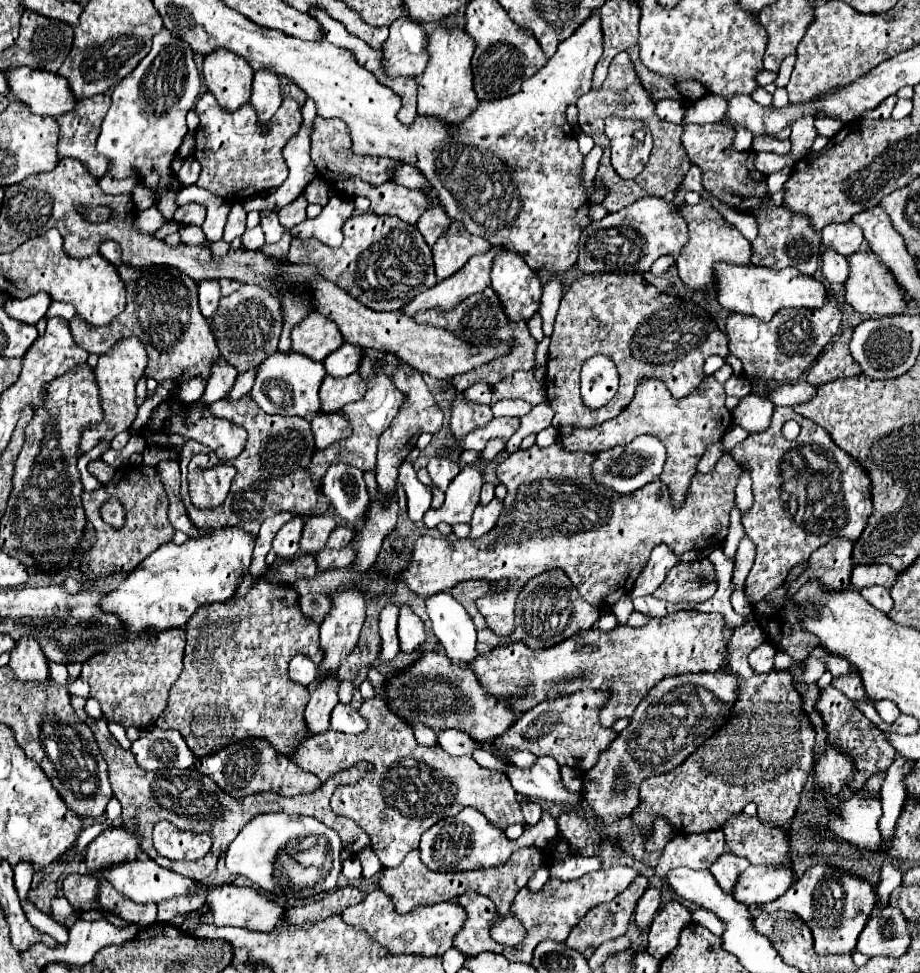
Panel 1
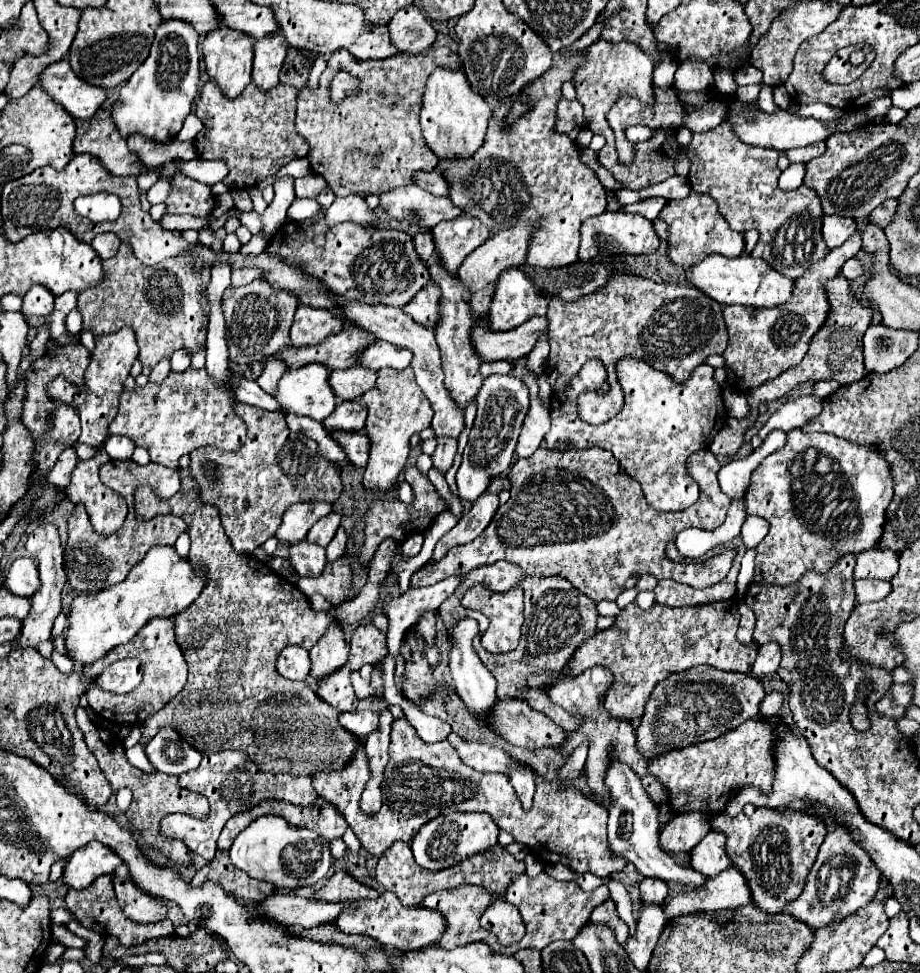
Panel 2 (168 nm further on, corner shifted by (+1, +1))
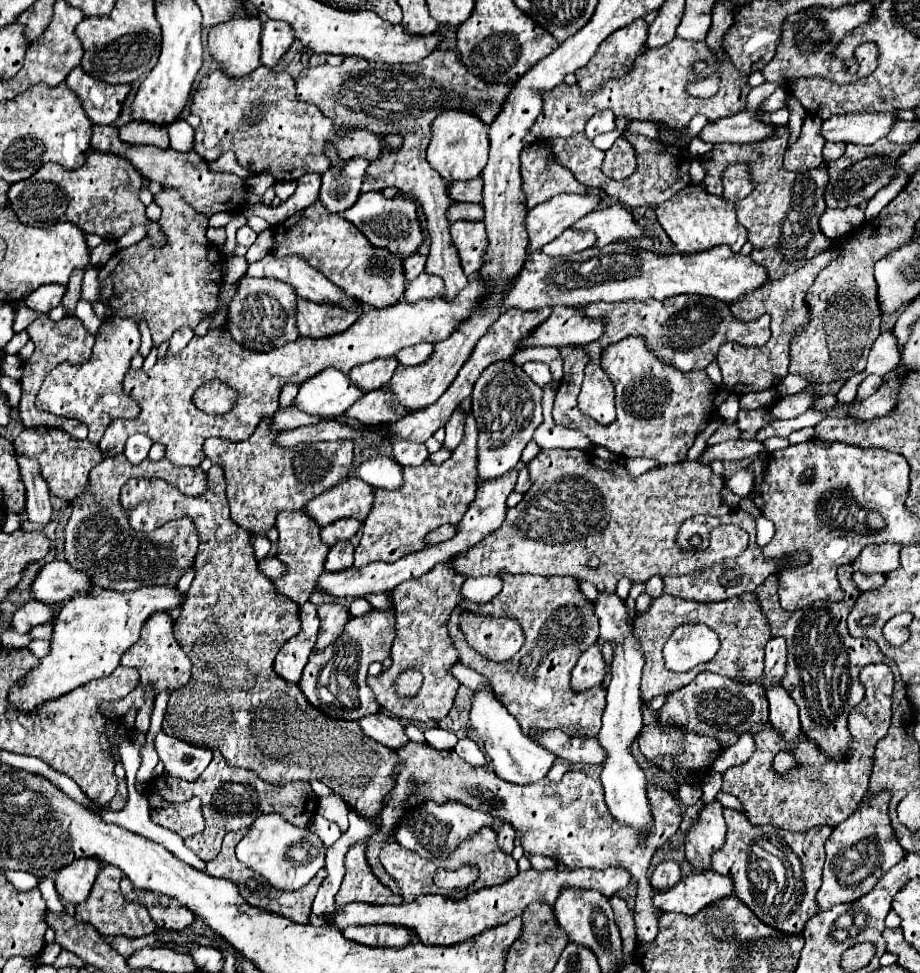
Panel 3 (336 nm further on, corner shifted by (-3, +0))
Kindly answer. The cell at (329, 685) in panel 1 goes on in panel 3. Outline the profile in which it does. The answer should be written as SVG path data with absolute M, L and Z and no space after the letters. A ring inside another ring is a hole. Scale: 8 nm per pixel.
M321 604L317 608L317 616L321 620L321 626L315 650L325 650L333 642L337 642L337 638L343 634L343 628L349 620L349 612L341 604Z

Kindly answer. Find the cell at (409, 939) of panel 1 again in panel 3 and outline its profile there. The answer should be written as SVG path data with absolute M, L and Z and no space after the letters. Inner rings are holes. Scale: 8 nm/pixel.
M377 924L377 926L347 926L343 930L345 938L353 942L361 942L365 946L407 946L415 932L407 926L393 924Z

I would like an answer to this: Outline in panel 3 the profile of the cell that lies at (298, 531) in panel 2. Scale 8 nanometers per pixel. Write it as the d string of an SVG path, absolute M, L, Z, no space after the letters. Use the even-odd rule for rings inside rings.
M347 478L345 484L337 484L321 496L315 496L303 512L321 528L339 518L357 518L363 522L373 504L373 490L373 486L359 478Z

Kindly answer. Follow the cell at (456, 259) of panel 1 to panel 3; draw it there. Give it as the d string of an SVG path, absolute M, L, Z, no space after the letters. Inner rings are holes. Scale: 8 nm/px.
M457 220L451 224L451 240L459 252L463 272L475 274L483 262L483 250L487 246L487 234L483 222Z

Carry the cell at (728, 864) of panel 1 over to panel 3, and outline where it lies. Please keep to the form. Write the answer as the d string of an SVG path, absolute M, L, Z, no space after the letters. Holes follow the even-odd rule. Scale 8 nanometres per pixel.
M719 800L705 804L699 818L693 822L687 840L685 854L695 870L709 870L711 856L719 852L725 844L725 820L723 806Z

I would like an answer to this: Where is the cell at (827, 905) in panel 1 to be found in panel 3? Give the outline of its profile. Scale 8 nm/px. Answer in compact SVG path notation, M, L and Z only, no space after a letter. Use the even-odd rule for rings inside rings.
M883 792L873 800L863 800L859 810L833 828L833 834L825 842L827 860L823 866L823 884L817 892L819 910L829 910L837 904L849 904L869 894L879 878L903 858L903 850L897 838L893 838L893 830L889 826L887 804L889 792Z

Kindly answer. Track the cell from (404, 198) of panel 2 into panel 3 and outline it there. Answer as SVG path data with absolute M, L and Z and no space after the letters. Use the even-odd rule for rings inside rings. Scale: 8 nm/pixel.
M451 202L449 210L447 210L447 220L451 224L457 220L483 220L483 206L481 204Z

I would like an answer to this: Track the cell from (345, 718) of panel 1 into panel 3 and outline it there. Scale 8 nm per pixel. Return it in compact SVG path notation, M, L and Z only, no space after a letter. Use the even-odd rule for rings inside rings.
M375 712L375 714L363 716L359 720L359 726L369 738L381 742L383 746L387 746L391 750L401 748L405 742L409 742L409 738L405 736L403 724L395 716L389 716L385 712Z

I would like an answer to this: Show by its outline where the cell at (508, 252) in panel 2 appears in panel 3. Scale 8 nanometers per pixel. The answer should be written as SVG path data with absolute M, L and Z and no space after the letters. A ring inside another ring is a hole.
M559 194L529 210L525 216L525 228L529 234L529 254L541 250L565 228L571 228L579 218L595 210L597 204L599 196L593 194Z

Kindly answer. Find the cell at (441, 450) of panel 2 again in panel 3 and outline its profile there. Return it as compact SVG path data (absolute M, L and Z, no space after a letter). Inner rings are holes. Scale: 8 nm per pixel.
M461 406L453 412L453 418L449 418L449 422L445 424L445 430L447 430L447 436L443 446L453 452L463 438L463 408Z

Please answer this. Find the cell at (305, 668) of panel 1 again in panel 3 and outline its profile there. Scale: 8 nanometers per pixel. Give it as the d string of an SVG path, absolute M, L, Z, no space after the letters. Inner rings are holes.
M305 602L299 610L301 618L301 634L285 642L275 656L275 672L285 678L287 682L299 682L303 668L315 648L315 638L319 630L319 618L315 614L315 606L311 602Z

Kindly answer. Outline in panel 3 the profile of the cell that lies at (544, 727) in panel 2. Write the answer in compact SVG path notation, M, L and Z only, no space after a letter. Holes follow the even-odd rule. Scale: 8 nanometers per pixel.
M533 730L529 738L565 762L599 764L605 760L605 752L595 738L577 738L563 730Z

